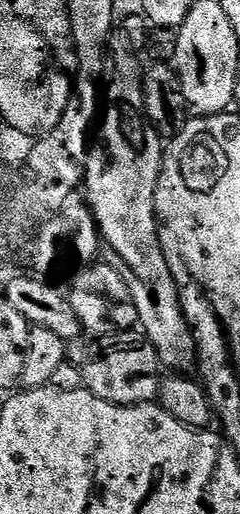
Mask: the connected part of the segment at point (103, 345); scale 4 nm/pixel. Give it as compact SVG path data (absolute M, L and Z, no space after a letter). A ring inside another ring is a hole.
M135 329L106 334L89 341L86 360L79 368L84 377L84 390L101 402L118 404L122 408L140 408L155 403L160 397L160 357L154 344L150 344L150 340Z

